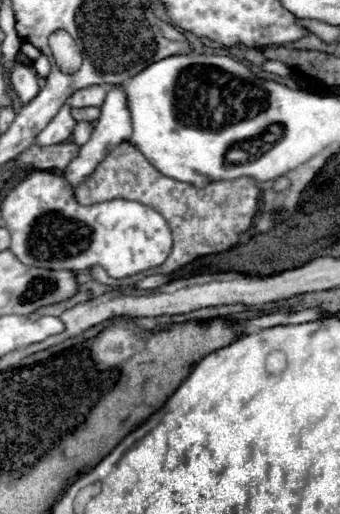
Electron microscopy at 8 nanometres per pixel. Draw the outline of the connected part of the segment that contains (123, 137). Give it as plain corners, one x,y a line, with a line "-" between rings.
110,86
108,88
108,96
100,108
100,118
96,120
96,126
94,126
94,134
90,138
90,142
86,142
84,146
80,146
80,154
78,158
74,158
70,162
70,166
64,170
64,178
76,188
80,182
84,182
92,172
94,168
98,166
100,160
104,160
104,156
114,148
118,146
120,142
126,142
130,140
132,136
132,118
130,118
130,108
128,108
128,96
126,96
126,88
124,86

